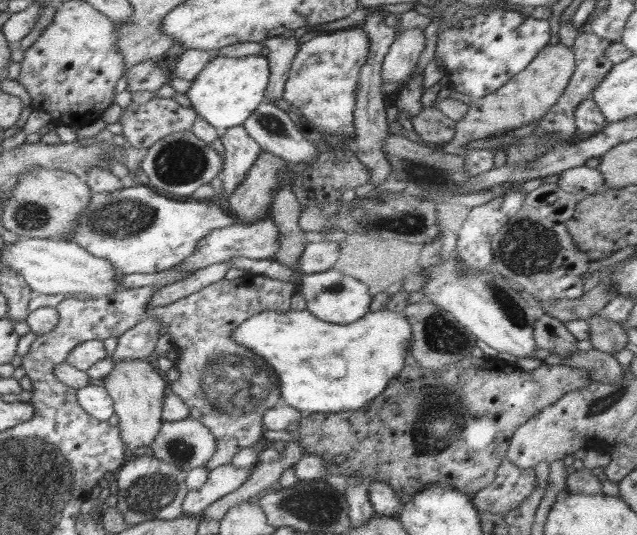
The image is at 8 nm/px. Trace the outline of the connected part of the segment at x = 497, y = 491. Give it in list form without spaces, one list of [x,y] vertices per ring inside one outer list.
[[[504,458],[497,468],[495,479],[475,493],[472,499],[477,511],[498,513],[502,518],[506,513],[521,505],[536,487],[534,468],[519,468]]]

